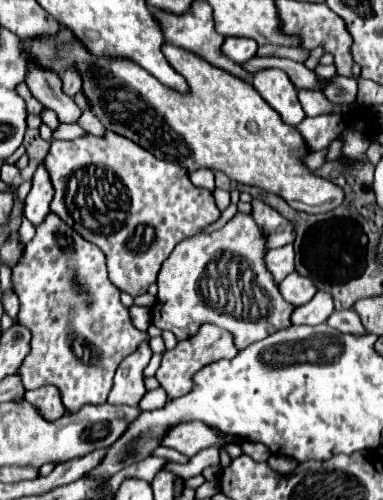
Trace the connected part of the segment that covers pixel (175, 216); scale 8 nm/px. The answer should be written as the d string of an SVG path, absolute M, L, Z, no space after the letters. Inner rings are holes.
M105 130L105 136L85 132L71 142L53 140L45 166L55 188L51 212L55 212L75 232L105 252L111 282L131 296L147 292L147 286L157 280L161 264L171 254L175 244L179 244L183 238L199 234L203 226L215 222L221 214L213 202L213 194L193 186L185 168L155 158L139 144L133 144L133 140L125 140L111 130Z

